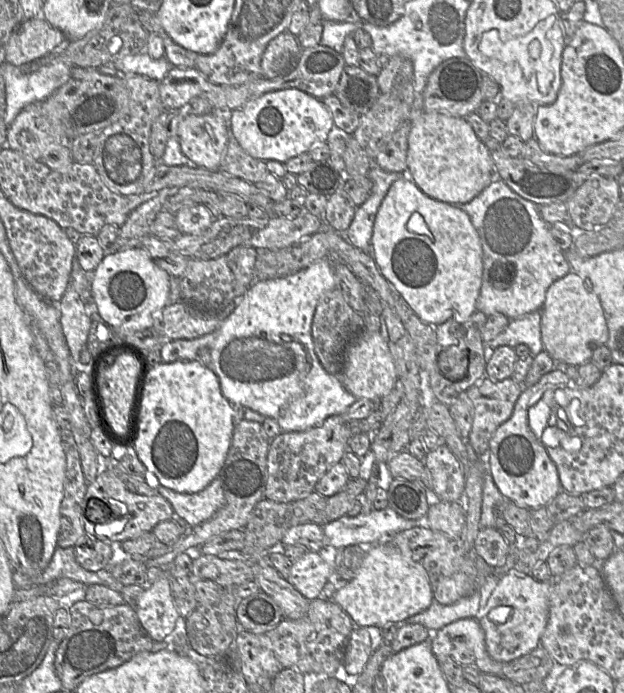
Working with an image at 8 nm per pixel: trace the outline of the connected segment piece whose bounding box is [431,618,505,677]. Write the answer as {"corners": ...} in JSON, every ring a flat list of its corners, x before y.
{"corners":[[475,618,454,621,431,634,431,650,437,656,449,656,457,664,472,665,480,671,504,676,503,663,490,657,485,634]]}

